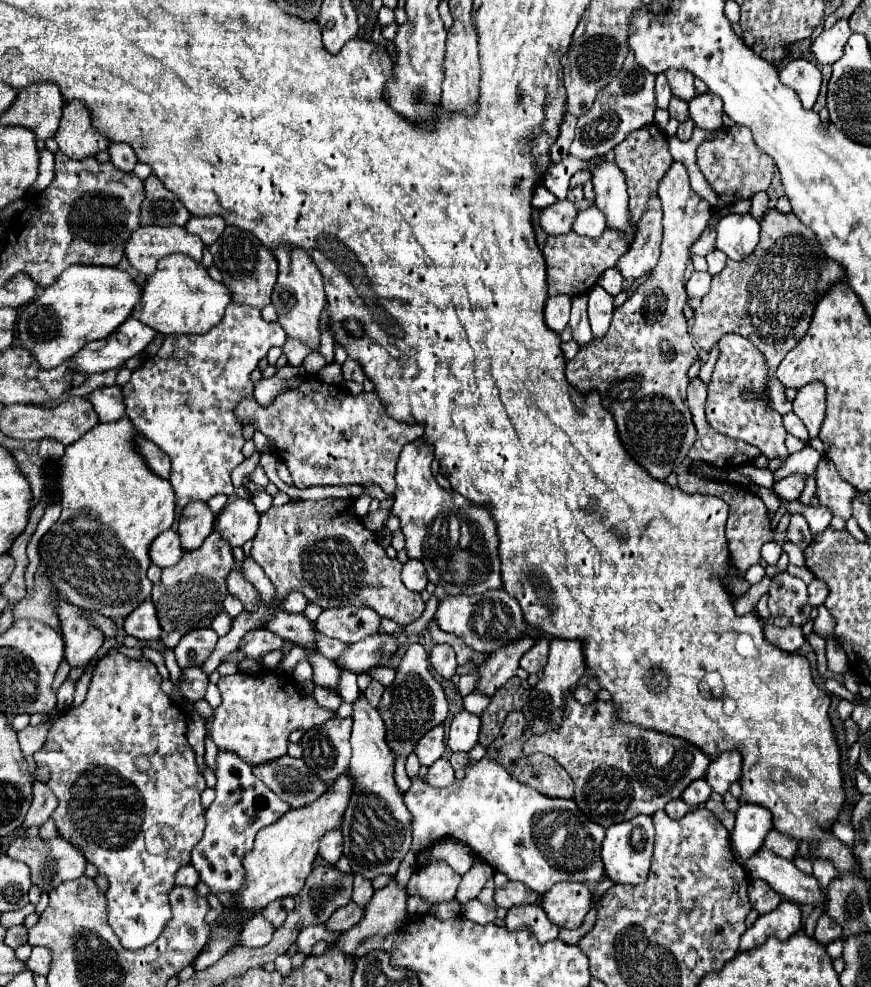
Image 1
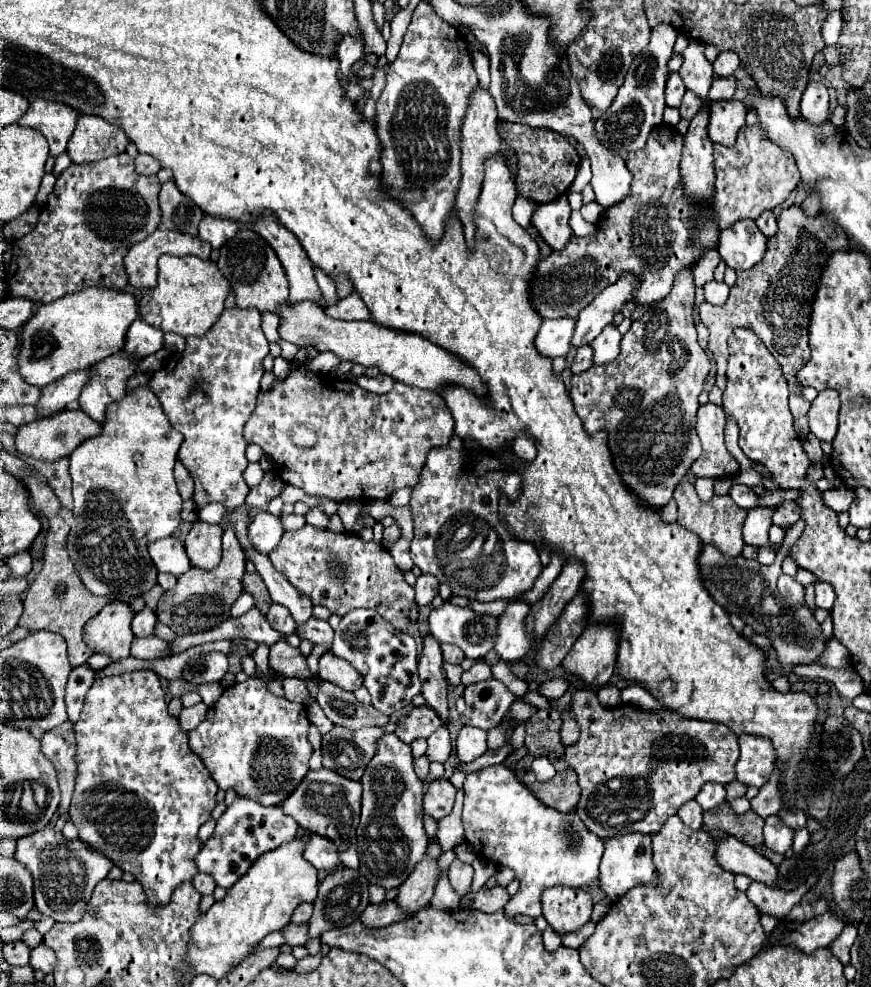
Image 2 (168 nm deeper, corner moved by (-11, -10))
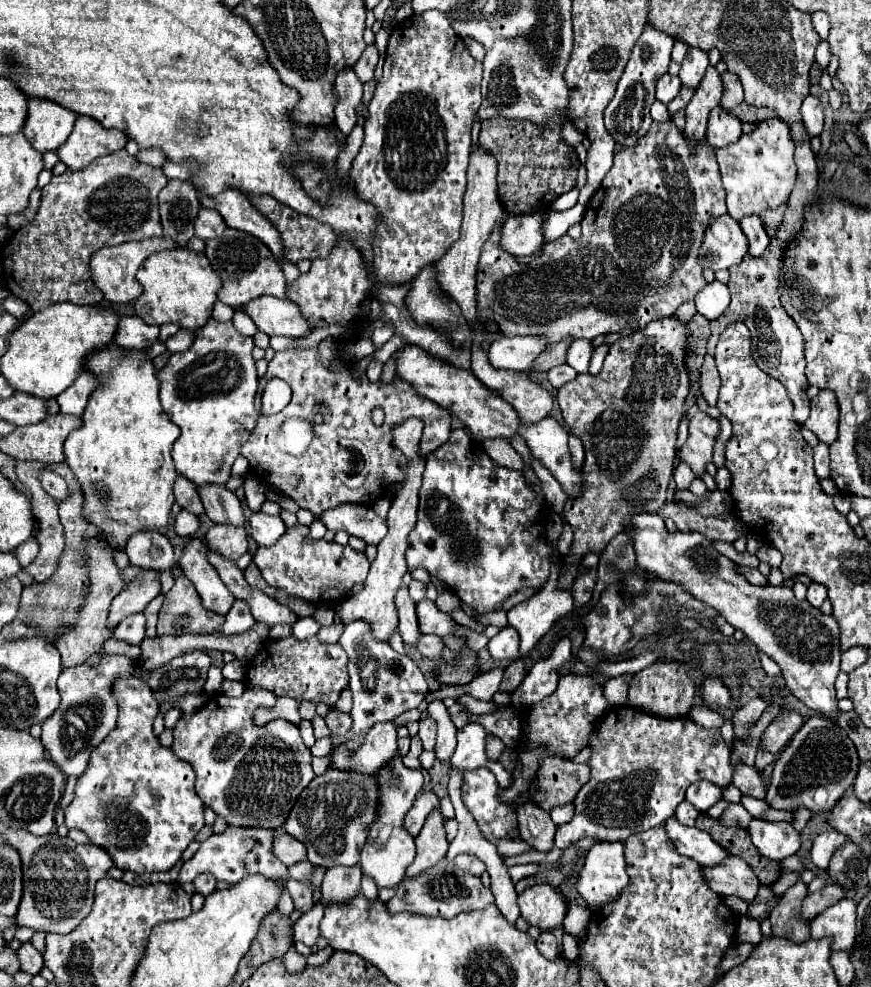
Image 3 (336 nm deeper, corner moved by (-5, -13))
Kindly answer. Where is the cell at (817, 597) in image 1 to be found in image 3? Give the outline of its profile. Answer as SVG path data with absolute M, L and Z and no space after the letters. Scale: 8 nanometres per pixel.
M810 583L810 587L808 587L808 595L806 595L806 599L810 601L810 605L820 607L820 605L824 603L826 597L828 597L828 591L826 591L824 585L820 585L820 583Z

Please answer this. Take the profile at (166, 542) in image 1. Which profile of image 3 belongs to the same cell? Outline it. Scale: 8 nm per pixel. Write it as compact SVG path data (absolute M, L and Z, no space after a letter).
M140 531L128 539L126 553L130 563L140 569L154 569L158 573L174 571L174 547L170 539L158 531Z

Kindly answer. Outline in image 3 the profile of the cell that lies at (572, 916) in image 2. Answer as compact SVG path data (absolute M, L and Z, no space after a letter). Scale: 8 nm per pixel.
M544 883L526 887L524 893L518 895L518 905L520 915L530 925L540 927L542 931L552 931L556 927L562 927L570 901L552 885Z

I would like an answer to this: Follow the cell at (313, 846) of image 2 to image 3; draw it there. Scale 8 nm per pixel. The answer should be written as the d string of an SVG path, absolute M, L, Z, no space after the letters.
M280 833L276 837L276 843L274 843L274 853L280 857L280 861L284 865L294 865L298 861L306 861L306 847L300 843L300 841L294 841L294 837L290 837L288 833Z

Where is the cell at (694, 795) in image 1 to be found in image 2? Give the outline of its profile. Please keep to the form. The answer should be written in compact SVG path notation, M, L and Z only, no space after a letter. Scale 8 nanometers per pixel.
M706 782L696 796L696 802L702 806L702 810L710 810L726 800L726 788L718 782Z

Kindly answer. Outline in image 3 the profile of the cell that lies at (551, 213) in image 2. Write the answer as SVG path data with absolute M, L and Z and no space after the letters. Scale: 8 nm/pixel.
M528 213L528 215L510 215L502 229L502 247L518 255L534 255L544 247L542 225L546 221L544 213Z

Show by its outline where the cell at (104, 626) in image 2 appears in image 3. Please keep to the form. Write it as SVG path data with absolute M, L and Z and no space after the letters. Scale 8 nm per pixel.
M146 573L138 577L136 581L132 581L126 589L122 589L114 597L110 605L110 613L108 613L108 629L114 629L124 617L144 611L144 607L158 593L160 593L160 579L156 573Z

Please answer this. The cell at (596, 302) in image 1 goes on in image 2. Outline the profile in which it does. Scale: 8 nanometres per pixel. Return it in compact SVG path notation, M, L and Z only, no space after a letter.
M608 324L592 342L590 342L590 348L594 352L592 360L594 360L594 366L602 366L602 364L608 364L612 360L618 358L620 354L620 332L616 326Z

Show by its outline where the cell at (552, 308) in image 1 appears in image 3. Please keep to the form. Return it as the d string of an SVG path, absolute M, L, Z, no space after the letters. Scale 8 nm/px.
M500 337L492 341L488 359L496 369L532 369L534 361L540 353L546 351L544 337Z

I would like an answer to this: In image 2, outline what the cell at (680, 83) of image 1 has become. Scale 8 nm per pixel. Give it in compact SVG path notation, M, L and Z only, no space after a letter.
M692 40L688 44L688 48L684 50L682 58L684 58L684 64L682 64L678 74L682 76L684 86L688 90L692 90L698 98L706 100L710 84L712 84L714 70L712 70L712 64L704 56L704 44Z

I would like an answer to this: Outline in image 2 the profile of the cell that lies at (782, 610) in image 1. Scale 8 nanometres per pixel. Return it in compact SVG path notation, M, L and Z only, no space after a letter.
M786 574L778 576L778 592L788 604L798 606L800 602L804 602L804 586Z

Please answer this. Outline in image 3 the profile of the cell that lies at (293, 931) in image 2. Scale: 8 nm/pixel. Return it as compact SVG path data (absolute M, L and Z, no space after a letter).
M314 905L308 913L304 913L296 923L294 923L294 941L302 941L308 947L314 947L316 939L318 939L318 925L324 917L324 907L322 905Z

